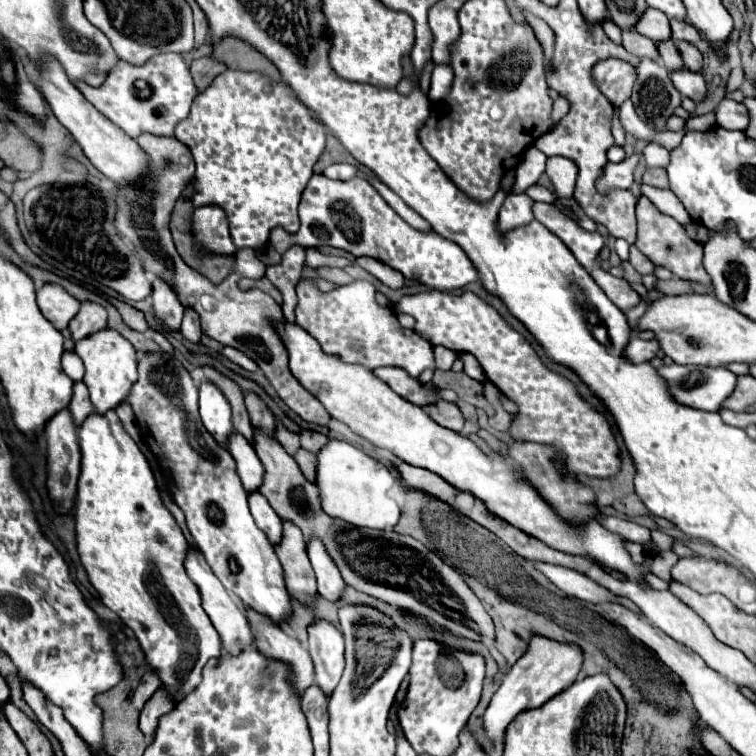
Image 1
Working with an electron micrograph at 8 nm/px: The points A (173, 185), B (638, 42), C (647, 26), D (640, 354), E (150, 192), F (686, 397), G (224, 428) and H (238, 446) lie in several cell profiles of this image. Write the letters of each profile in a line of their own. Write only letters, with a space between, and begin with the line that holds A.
A E
B
C
D
F
G
H

